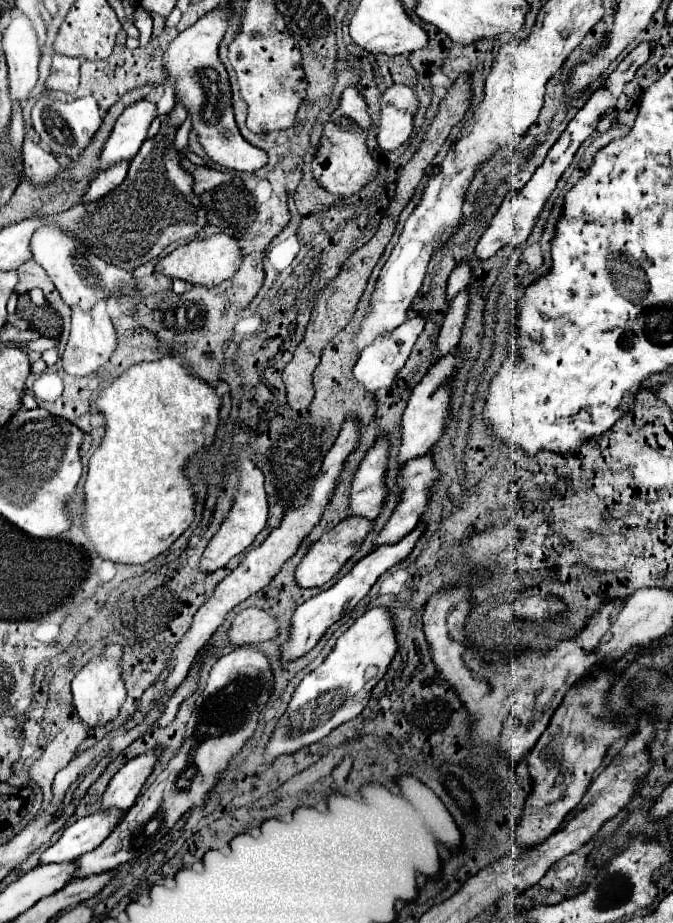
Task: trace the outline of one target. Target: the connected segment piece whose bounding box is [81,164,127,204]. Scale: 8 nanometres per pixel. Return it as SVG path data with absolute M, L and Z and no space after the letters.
M117 164L113 168L107 168L105 172L101 172L93 182L91 186L87 188L87 192L83 194L81 202L87 204L87 202L97 202L101 196L109 194L113 188L117 188L127 176L127 166L125 164Z

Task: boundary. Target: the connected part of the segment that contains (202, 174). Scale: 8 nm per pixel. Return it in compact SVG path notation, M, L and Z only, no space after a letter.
M193 166L189 172L193 176L193 192L195 194L203 194L205 190L211 190L211 188L231 180L231 174L225 174L225 172L207 168L207 166Z

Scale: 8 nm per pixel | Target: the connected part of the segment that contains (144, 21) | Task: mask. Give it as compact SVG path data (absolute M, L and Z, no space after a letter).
M135 6L135 12L133 12L133 24L139 28L139 42L141 46L145 46L147 42L151 42L151 28L153 28L153 22L151 22L151 16L141 8L141 6Z

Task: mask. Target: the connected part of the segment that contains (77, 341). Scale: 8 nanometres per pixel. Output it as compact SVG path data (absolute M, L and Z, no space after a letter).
M99 300L89 312L81 308L71 308L71 312L73 312L71 314L71 334L69 334L65 352L61 356L63 368L65 372L75 374L75 376L87 376L87 374L97 372L109 360L109 356L113 354L117 346L117 336L115 336L111 318L105 308L105 300Z

